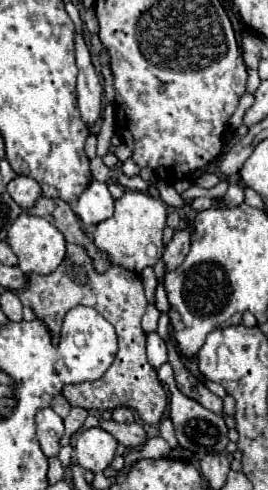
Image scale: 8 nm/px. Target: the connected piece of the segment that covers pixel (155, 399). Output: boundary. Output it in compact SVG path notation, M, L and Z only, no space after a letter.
M68 243L66 257L60 267L48 275L28 275L28 287L20 291L18 297L22 305L30 307L36 317L48 325L54 341L58 341L58 331L62 327L64 315L76 305L94 307L106 321L116 325L118 353L114 363L98 381L64 387L62 395L70 401L70 405L84 407L88 411L112 411L116 407L130 407L138 411L138 415L146 423L160 423L166 407L166 393L162 383L158 381L156 371L146 361L146 335L140 327L140 319L148 307L148 301L144 297L144 285L138 273L132 273L124 267L110 267L106 273L98 275L92 267L90 257L86 255L86 249Z

